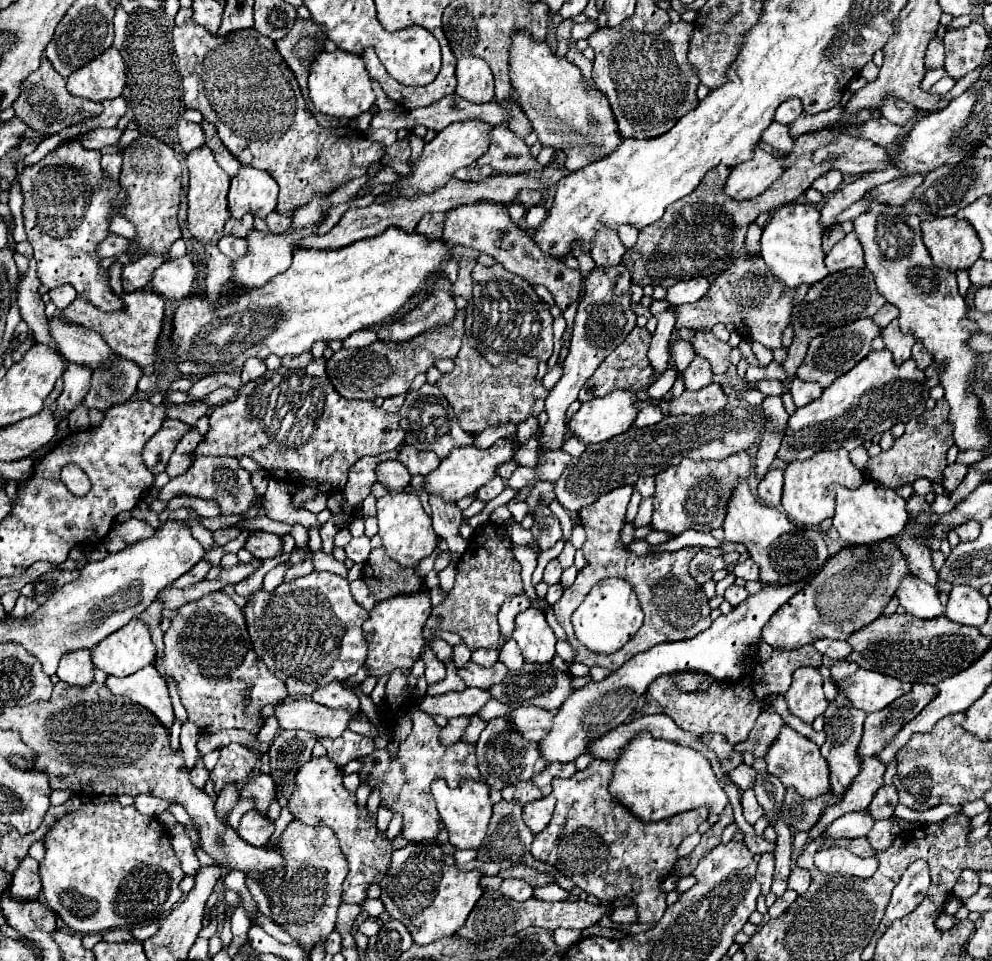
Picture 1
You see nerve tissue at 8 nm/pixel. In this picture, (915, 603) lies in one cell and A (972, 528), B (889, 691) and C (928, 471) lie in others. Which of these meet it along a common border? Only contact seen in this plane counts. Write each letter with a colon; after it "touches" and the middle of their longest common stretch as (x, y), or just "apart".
A: apart
B: apart
C: apart

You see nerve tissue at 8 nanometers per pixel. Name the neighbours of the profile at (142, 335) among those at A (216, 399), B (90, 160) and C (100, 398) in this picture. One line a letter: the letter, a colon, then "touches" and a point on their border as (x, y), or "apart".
A: apart
B: touches (112, 291)
C: touches (129, 359)

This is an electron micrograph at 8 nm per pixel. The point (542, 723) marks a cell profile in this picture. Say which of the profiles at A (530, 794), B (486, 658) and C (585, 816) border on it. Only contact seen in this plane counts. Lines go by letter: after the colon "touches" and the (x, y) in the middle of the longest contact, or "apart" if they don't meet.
A: apart
B: apart
C: apart

